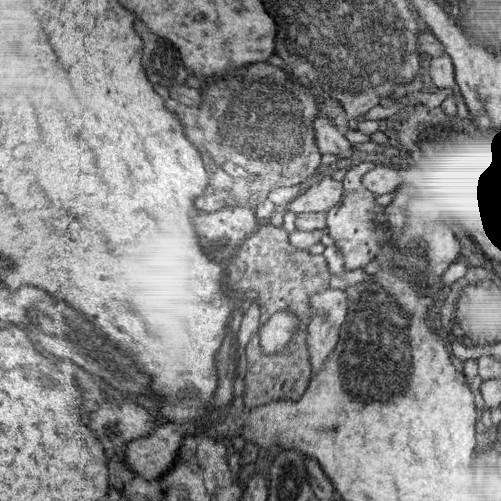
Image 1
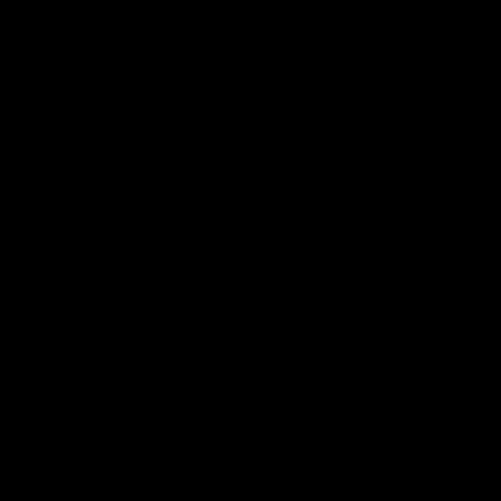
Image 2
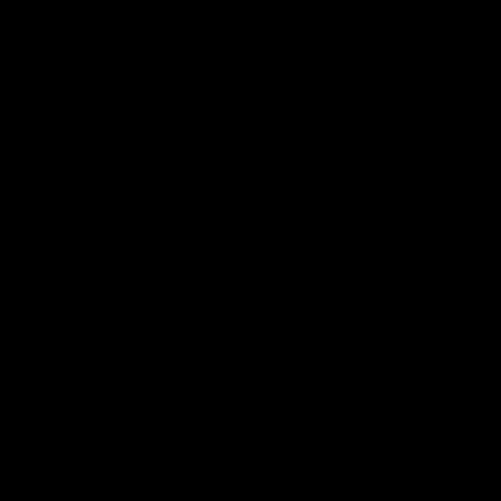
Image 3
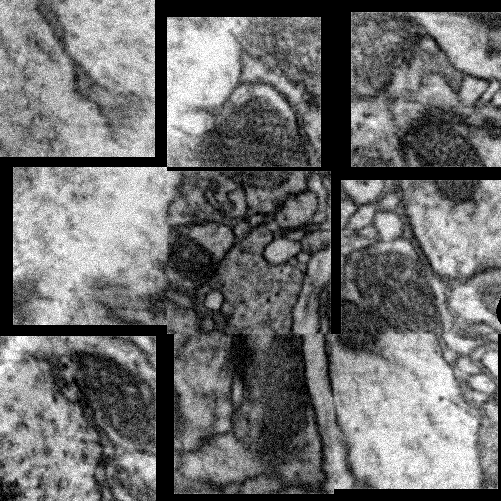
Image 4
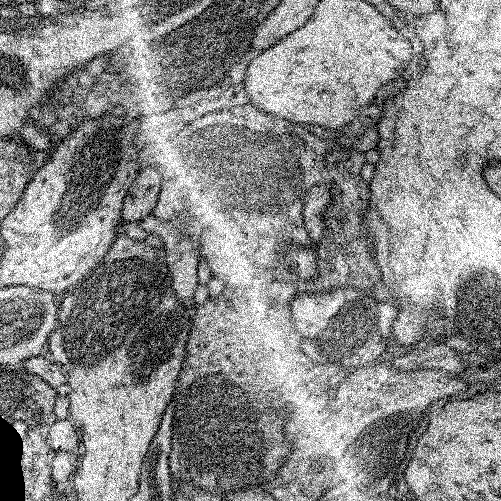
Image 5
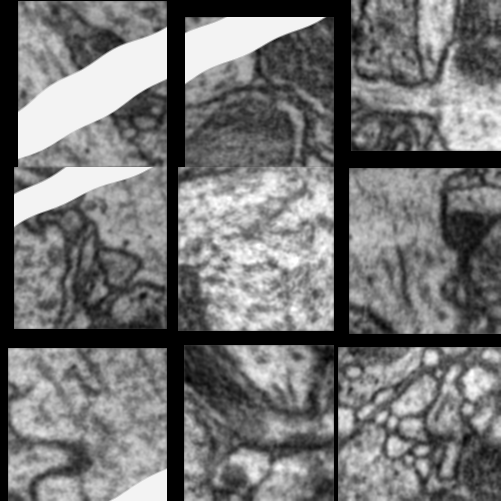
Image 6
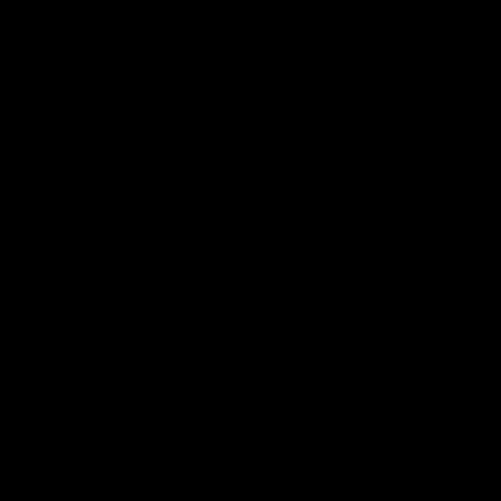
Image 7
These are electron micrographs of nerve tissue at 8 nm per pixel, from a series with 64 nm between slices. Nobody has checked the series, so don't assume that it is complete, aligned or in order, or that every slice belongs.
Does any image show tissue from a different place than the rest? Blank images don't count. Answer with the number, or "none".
none

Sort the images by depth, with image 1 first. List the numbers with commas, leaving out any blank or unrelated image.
1, 6, 4, 5

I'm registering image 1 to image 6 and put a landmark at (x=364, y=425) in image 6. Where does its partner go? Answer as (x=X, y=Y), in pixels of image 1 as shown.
(x=259, y=222)

